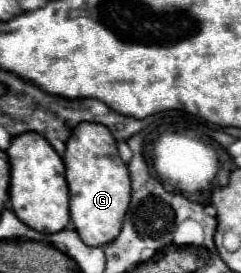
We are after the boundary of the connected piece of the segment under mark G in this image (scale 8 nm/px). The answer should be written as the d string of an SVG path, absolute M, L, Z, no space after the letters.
M80 123L66 143L64 165L70 187L70 215L80 239L90 247L102 247L114 241L130 205L128 167L118 159L116 139L98 123Z

